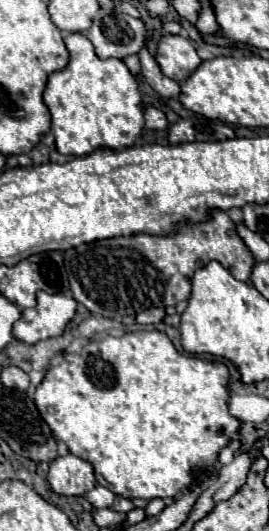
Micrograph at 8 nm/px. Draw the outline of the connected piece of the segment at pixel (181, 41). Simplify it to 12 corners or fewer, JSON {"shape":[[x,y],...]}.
{"shape":[[180,34],[162,36],[156,52],[160,70],[184,82],[200,58]]}

